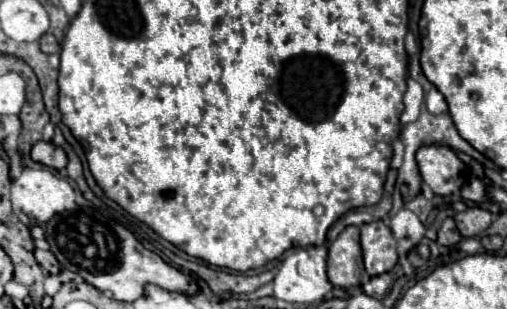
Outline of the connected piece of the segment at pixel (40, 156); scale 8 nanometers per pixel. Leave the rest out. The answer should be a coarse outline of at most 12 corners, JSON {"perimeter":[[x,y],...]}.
{"perimeter":[[47,141],[35,143],[33,161],[63,169],[65,151]]}

